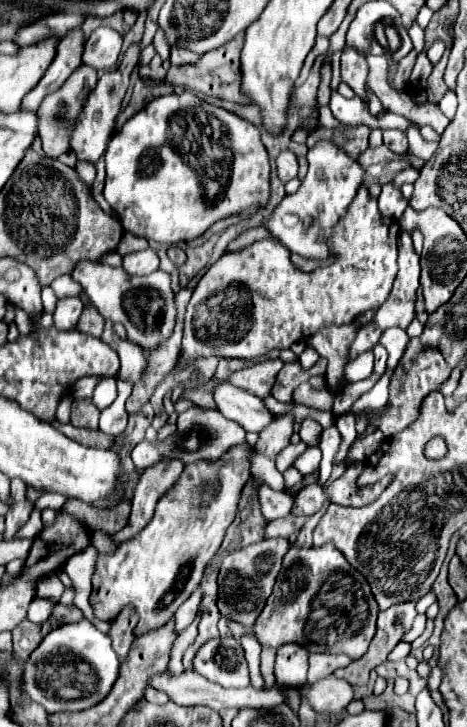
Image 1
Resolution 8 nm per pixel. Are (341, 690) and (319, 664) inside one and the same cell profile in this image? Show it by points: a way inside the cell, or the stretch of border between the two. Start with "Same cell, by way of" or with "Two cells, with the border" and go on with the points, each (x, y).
Two cells, with the border (308, 686), (315, 684), (316, 682), (319, 682), (320, 680), (322, 680), (322, 678), (327, 678), (333, 675)

